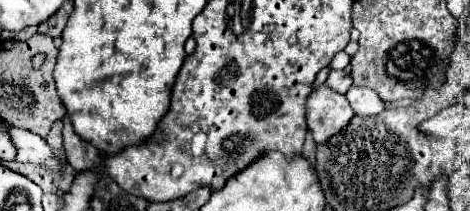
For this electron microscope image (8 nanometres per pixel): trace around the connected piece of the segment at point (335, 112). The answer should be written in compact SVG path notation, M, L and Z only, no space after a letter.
M321 85L311 91L305 109L307 109L307 127L313 133L315 143L323 143L335 133L339 133L355 115L345 95L331 91L327 85Z

